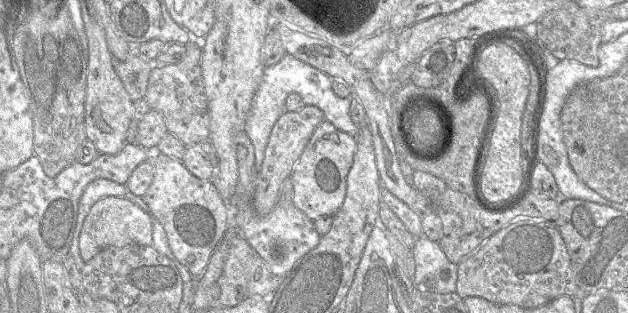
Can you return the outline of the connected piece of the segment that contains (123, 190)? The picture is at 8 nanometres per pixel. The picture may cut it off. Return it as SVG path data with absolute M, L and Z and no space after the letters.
M99 178L89 183L79 201L77 223L72 243L79 243L84 220L89 214L92 206L98 200L107 196L124 197L127 192L128 189L126 185L116 183L109 179Z

